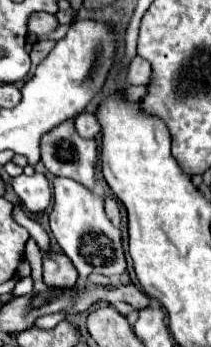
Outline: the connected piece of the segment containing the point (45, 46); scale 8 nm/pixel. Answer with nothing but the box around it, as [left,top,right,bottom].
[31,40,55,70]

